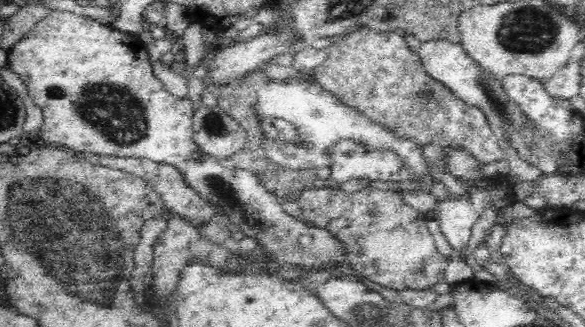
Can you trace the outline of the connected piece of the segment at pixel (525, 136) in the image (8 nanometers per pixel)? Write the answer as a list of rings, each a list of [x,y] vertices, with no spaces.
[[[428,40],[422,42],[418,50],[426,73],[439,81],[454,97],[461,99],[470,107],[477,107],[492,129],[494,135],[506,137],[507,147],[514,149],[522,161],[540,169],[547,174],[558,174],[568,163],[566,153],[561,152],[566,140],[554,140],[546,129],[538,124],[522,110],[520,106],[504,90],[502,80],[497,75],[482,70],[482,66],[468,55],[461,43],[452,43],[448,40]]]

